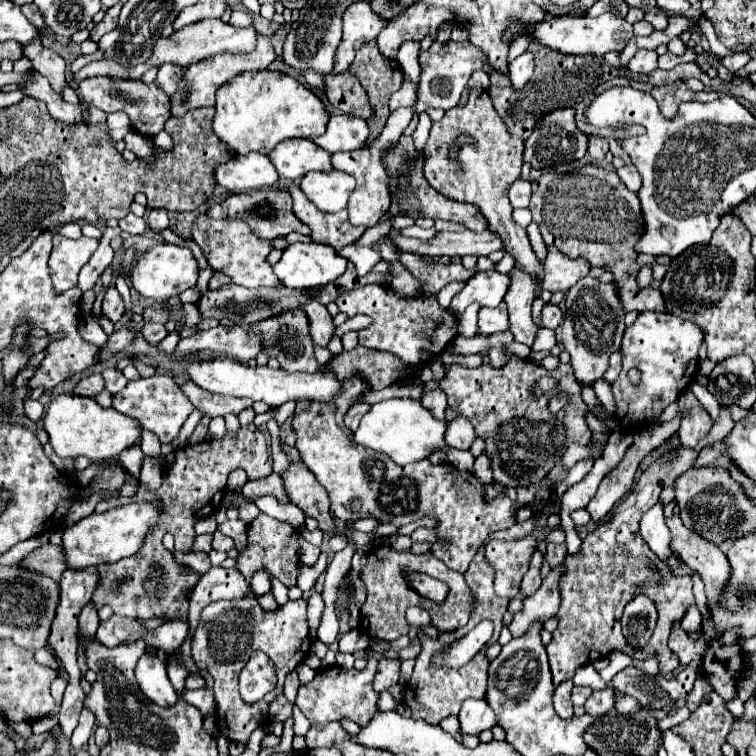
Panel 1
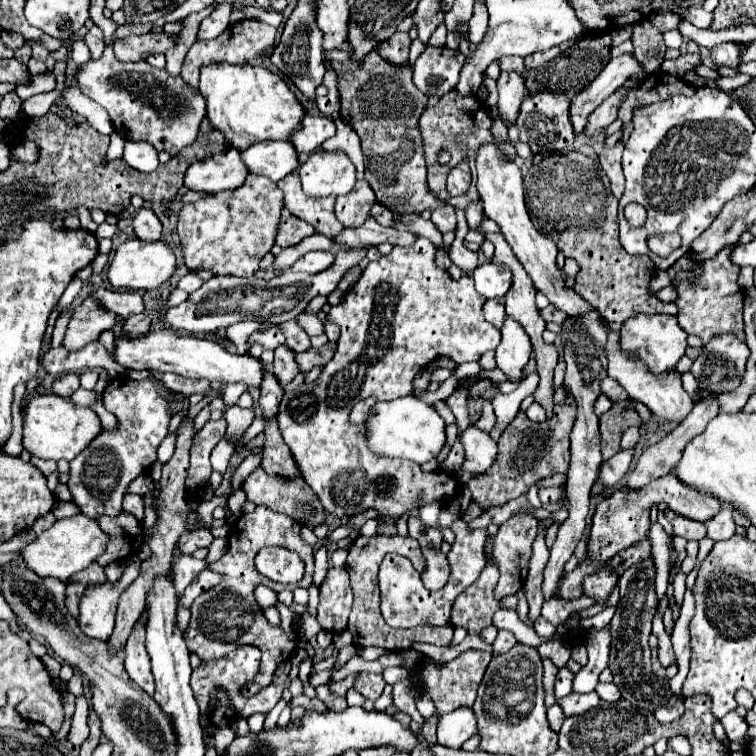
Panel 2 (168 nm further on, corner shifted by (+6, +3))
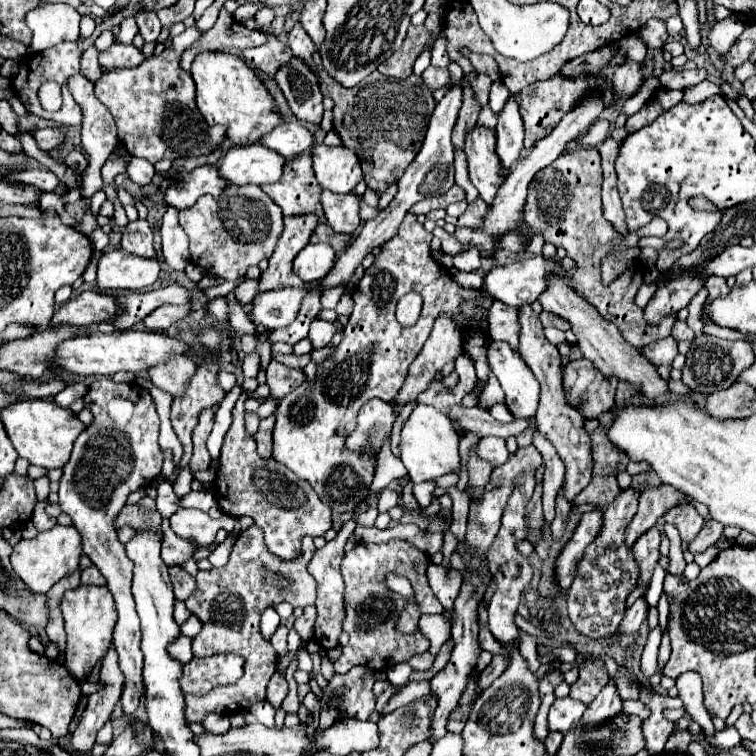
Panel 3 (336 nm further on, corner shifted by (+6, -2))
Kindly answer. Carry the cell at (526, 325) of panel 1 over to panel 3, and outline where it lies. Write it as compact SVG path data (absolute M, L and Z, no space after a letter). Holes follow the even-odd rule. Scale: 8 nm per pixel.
M491 341L489 351L487 351L487 361L489 361L493 375L499 379L499 383L505 391L505 403L507 403L509 411L517 419L533 417L535 409L537 409L537 399L539 399L539 383L537 383L535 375L531 375L531 369L527 367L527 363L523 363L523 359L519 359L519 351L511 349L509 343Z

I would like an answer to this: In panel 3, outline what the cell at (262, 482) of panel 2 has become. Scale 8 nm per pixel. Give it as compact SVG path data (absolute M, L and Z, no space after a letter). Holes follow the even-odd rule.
M243 393L233 407L233 423L223 439L221 449L221 469L215 479L215 497L219 507L229 515L251 515L255 523L265 531L265 543L271 553L281 559L293 559L301 553L301 537L303 535L325 535L331 529L331 509L321 503L311 485L293 475L287 467L277 463L275 459L263 461L255 451L255 439L245 431L245 407L243 401L247 395Z

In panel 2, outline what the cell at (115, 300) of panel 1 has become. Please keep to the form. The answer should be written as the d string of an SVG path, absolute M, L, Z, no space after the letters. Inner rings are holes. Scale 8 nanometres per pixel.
M81 302L69 320L63 346L67 350L81 350L89 342L97 340L103 330L111 330L115 326L115 316L105 310L95 308L93 302Z

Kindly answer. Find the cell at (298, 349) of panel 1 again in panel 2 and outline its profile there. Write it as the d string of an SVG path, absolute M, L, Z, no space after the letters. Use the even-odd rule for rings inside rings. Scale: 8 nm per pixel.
M279 346L275 350L273 374L277 376L277 380L279 380L281 386L289 384L299 374L299 366L295 366L295 354L287 346Z

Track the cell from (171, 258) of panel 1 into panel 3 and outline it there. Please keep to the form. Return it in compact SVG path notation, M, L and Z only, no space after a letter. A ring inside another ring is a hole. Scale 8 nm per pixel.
M115 249L99 259L97 285L103 291L107 289L141 291L145 287L151 287L159 279L159 271L161 267L157 257L143 259L123 249Z

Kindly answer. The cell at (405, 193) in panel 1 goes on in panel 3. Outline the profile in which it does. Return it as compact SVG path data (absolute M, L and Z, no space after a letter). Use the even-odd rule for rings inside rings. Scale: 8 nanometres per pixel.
M319 53L313 55L313 61L319 71L321 93L329 95L335 101L333 129L339 133L343 145L351 147L359 155L367 187L375 193L385 193L389 185L397 183L403 177L407 163L415 159L419 147L423 145L427 119L435 109L431 91L417 75L409 75L407 79L391 79L379 71L373 71L363 83L347 89L339 85L339 81L331 79L331 75L327 75L321 65Z

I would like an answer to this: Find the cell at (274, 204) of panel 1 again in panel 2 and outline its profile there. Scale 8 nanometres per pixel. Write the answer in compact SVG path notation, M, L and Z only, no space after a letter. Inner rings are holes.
M283 208L279 238L277 238L277 244L279 244L281 248L297 246L303 238L313 236L313 234L315 234L315 228L313 228L313 226L309 226L309 224L303 222L301 218L295 218L291 212L287 212L287 210Z

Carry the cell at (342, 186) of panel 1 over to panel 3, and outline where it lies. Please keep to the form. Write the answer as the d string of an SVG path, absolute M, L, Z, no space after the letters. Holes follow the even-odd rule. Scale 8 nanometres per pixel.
M317 145L313 151L313 171L317 183L333 193L349 193L363 179L355 151L343 145Z

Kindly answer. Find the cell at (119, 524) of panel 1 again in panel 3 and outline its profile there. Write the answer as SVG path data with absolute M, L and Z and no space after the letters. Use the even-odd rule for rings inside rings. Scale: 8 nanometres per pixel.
M55 525L53 529L39 533L35 539L21 539L11 553L11 565L15 573L25 581L25 585L35 593L47 593L59 579L79 569L79 559L83 557L81 535L73 525Z

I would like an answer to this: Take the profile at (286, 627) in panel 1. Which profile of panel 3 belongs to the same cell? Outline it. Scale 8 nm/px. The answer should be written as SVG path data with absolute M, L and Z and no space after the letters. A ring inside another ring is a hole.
M251 525L249 529L239 533L239 537L233 545L229 563L225 567L221 567L221 569L213 567L209 571L197 573L197 591L193 593L193 597L189 597L185 601L187 609L193 615L197 615L203 623L201 633L197 637L193 637L193 655L195 657L209 657L209 655L217 655L217 653L243 655L247 659L245 667L247 667L249 675L245 673L239 679L239 683L235 683L235 685L215 687L211 693L207 693L203 697L187 695L185 697L185 703L187 703L185 715L189 721L203 721L209 713L243 711L255 703L266 700L266 688L275 673L275 663L277 663L279 655L273 651L273 645L269 641L265 641L265 637L261 635L261 629L259 629L261 613L265 611L265 607L273 607L281 601L289 601L293 607L307 607L311 603L315 603L315 579L311 579L311 575L307 573L307 563L309 563L311 555L315 553L313 539L303 537L301 547L303 547L303 555L299 555L299 559L283 561L277 555L271 555L267 551L263 531L259 531L259 527L255 527L255 525ZM263 565L291 577L293 587L291 589L275 589L275 587L265 585L261 581Z

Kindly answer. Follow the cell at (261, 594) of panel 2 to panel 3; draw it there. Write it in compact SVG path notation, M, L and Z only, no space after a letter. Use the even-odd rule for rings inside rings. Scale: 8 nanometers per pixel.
M267 607L267 611L261 617L261 633L263 633L263 637L269 639L275 633L277 627L279 627L279 615L277 615L277 611L273 607Z

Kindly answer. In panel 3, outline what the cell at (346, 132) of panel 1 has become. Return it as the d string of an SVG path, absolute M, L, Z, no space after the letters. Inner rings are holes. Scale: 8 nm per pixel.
M281 123L261 139L261 145L277 151L285 159L295 159L315 145L315 135L299 123Z

